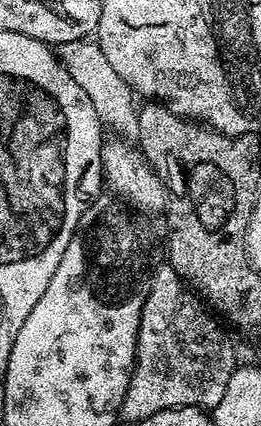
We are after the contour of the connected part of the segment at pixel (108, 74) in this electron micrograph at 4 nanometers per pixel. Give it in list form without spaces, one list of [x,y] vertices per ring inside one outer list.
[[[85,39],[82,41],[71,41],[59,46],[58,56],[61,65],[66,71],[70,71],[70,79],[86,91],[86,99],[94,103],[94,111],[100,116],[101,122],[113,129],[112,133],[124,139],[139,138],[138,131],[138,97],[132,92],[132,88],[114,71],[114,67],[102,55],[102,47],[95,40]]]

